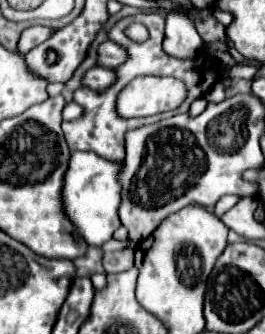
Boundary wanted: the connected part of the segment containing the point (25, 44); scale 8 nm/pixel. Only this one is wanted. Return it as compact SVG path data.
M30 26L30 28L26 28L22 32L20 40L18 40L18 54L20 56L26 56L28 50L32 50L40 42L44 42L50 34L52 34L52 30L46 28L46 26Z

